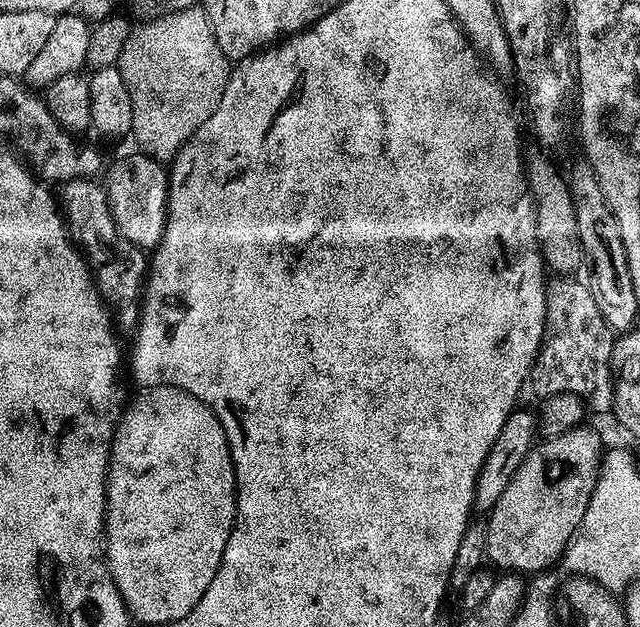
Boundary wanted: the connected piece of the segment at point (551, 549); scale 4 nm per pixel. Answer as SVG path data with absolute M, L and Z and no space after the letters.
M577 428L571 434L537 441L522 460L506 484L506 492L487 515L488 558L494 565L532 576L547 571L544 569L551 562L561 561L588 507L602 457L600 442L588 429Z

